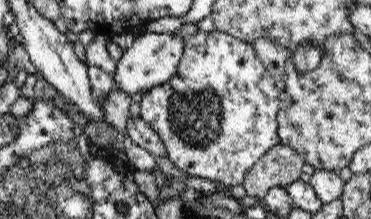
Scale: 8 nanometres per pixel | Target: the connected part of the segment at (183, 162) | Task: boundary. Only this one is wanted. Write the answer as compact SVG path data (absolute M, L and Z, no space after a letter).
M221 31L199 32L185 39L179 67L163 85L143 94L140 118L163 140L167 157L190 175L219 181L225 186L242 185L251 166L270 148L280 142L276 115L280 94L254 47L242 39Z

